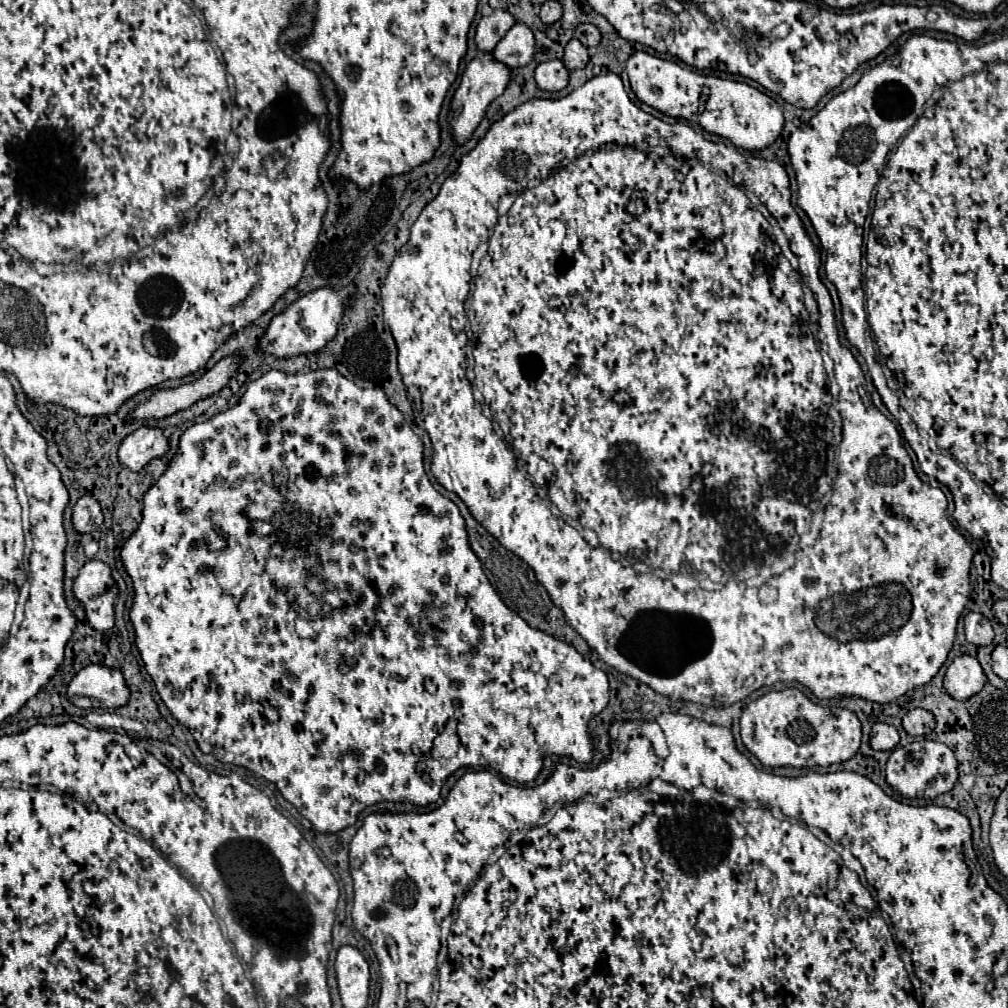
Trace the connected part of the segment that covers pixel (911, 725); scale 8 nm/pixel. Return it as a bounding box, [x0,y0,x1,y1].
[903,709,935,737]

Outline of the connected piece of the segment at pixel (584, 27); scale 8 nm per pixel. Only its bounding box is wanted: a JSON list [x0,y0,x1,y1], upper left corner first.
[575,23,601,47]

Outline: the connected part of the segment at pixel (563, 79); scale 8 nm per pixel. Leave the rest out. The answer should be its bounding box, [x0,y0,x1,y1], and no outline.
[535,61,569,91]

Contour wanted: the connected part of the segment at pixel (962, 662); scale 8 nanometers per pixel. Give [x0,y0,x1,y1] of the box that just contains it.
[943,655,985,699]

